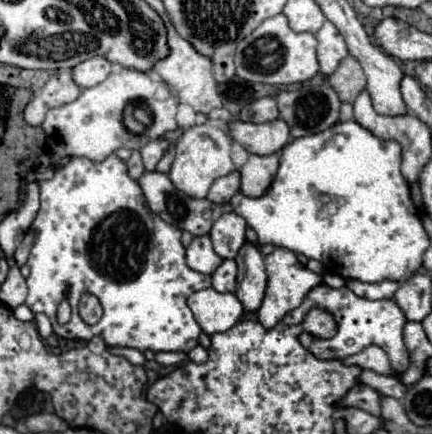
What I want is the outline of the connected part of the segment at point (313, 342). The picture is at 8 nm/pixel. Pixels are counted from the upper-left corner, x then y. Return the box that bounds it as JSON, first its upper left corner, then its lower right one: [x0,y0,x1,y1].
[282,284,410,376]

